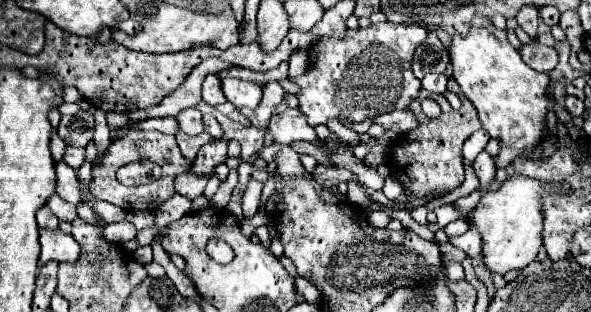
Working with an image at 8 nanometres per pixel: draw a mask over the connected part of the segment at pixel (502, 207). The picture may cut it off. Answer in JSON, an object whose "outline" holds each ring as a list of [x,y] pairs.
{"outline":[[[513,174],[511,178],[507,178],[503,182],[503,186],[497,190],[497,192],[489,192],[489,194],[483,194],[481,202],[477,204],[477,208],[469,214],[469,216],[463,216],[467,222],[471,220],[477,230],[481,232],[481,238],[483,238],[483,264],[485,268],[497,272],[497,274],[505,274],[509,270],[521,270],[523,266],[531,264],[531,260],[535,260],[539,248],[541,248],[541,232],[543,232],[543,206],[541,206],[541,200],[549,194],[573,194],[575,190],[567,184],[567,182],[541,182],[541,180],[535,180],[535,178],[529,178],[529,176],[523,176],[523,174]]]}

